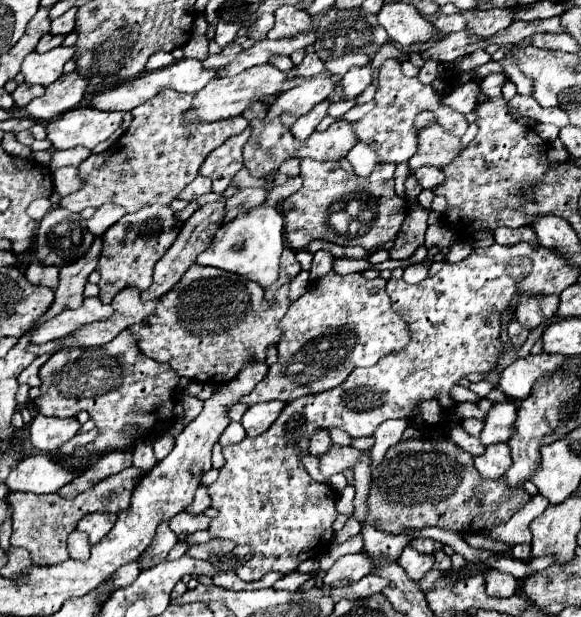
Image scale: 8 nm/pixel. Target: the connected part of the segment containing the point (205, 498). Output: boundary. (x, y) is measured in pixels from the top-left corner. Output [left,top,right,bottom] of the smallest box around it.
[185,485,209,515]

